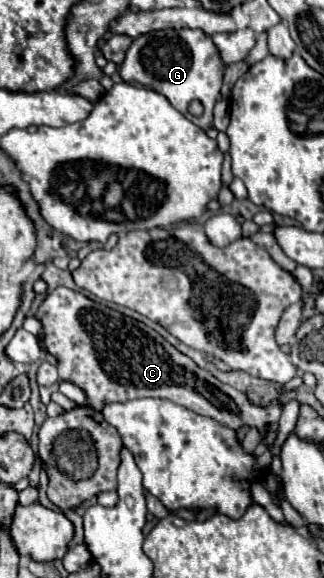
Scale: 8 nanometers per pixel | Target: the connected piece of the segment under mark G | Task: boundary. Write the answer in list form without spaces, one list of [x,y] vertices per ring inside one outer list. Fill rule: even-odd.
[[[164,29],[136,37],[126,51],[126,59],[120,65],[120,77],[126,83],[136,83],[164,95],[174,109],[178,109],[186,119],[190,119],[200,129],[208,131],[212,127],[212,109],[220,97],[222,77],[226,63],[218,53],[210,35],[200,29]],[[198,99],[204,105],[202,117],[188,113],[190,101]]]

